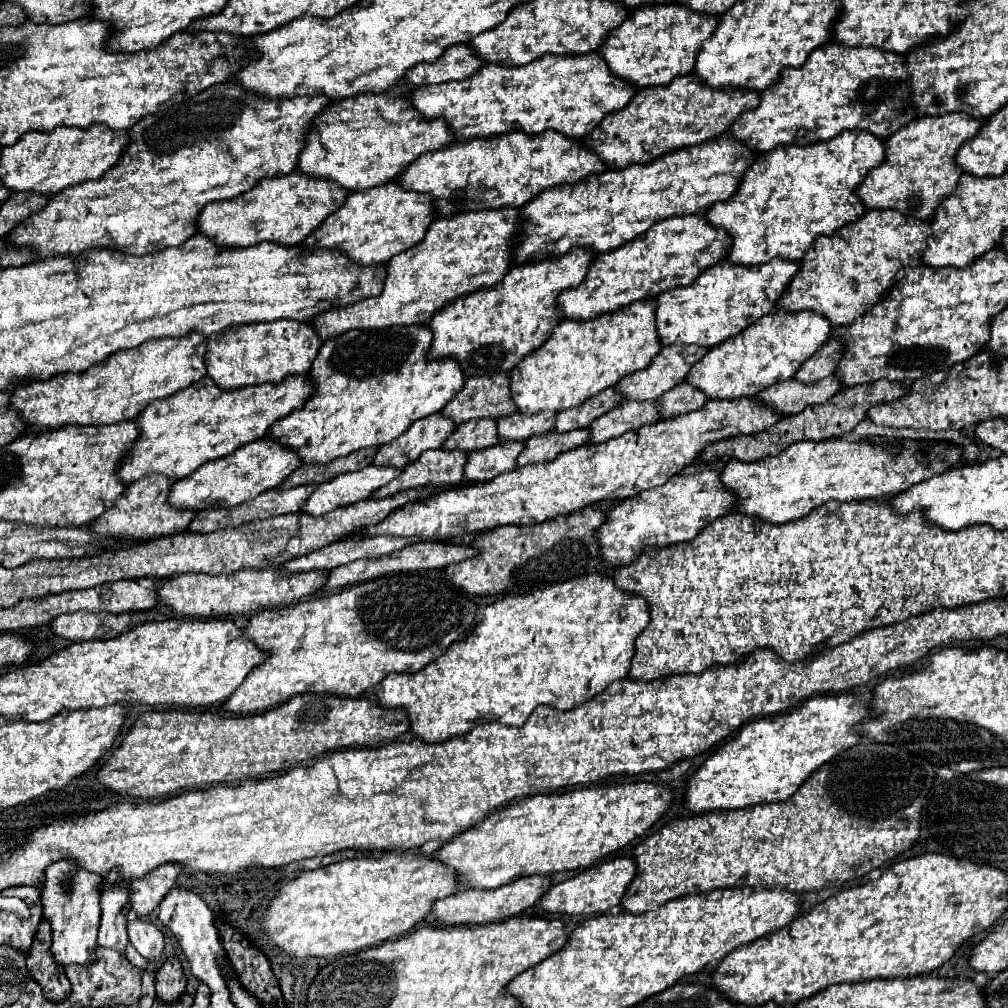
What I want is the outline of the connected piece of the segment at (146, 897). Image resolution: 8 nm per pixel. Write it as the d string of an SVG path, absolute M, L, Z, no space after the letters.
M163 864L155 870L151 870L147 876L133 880L129 884L129 900L131 900L131 910L143 918L151 914L163 896L175 886L177 876L181 874L183 866L179 864Z

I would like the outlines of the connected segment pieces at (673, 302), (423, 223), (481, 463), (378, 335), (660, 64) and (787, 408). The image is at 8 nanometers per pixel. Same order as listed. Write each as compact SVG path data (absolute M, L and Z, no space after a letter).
M773 258L767 264L739 266L729 260L707 268L691 286L663 292L657 302L657 330L661 344L703 344L713 348L727 338L737 336L761 316L769 314L793 276L799 272L799 262Z
M391 180L371 190L351 192L343 208L331 214L301 246L309 250L341 250L359 266L373 266L419 244L433 218L435 206L431 194L405 190L397 180Z
M505 442L493 448L471 452L465 464L465 478L471 482L487 482L503 472L511 472L517 466L517 456L525 448L525 442Z
M427 324L349 330L343 336L325 340L309 372L309 378L315 386L315 394L309 398L309 402L305 402L305 408L295 410L289 416L277 420L269 428L267 438L279 440L281 444L293 448L303 462L313 464L329 464L339 456L349 456L351 452L357 452L367 446L383 446L399 438L415 420L441 412L443 406L465 384L465 374L455 358L427 358L431 340L433 332Z
M655 4L655 8L635 8L629 18L609 32L603 46L597 50L611 72L633 86L667 86L673 78L693 72L701 44L715 32L719 16L705 16L679 8L679 4Z
M827 376L813 384L801 384L791 378L783 380L783 384L773 384L771 388L765 388L759 396L763 402L767 402L767 406L773 406L775 410L791 416L799 414L807 406L825 404L839 390L843 390L843 384L837 376Z

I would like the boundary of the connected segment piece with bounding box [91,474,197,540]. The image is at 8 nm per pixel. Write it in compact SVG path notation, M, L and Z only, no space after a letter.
M147 476L129 484L127 492L113 508L109 508L101 518L91 522L91 530L99 532L101 536L123 536L123 538L137 538L137 540L155 540L161 536L171 536L177 532L185 532L191 520L195 518L195 510L181 510L167 502L169 490L177 480L169 476Z

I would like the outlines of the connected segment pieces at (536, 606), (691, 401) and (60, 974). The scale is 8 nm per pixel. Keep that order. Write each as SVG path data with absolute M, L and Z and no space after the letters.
M585 574L585 576L577 576L573 580L567 582L559 582L553 586L547 586L543 590L535 590L531 594L507 594L503 598L499 598L497 602L489 604L489 612L483 616L481 622L475 624L475 628L469 632L469 638L463 638L459 642L455 642L445 654L441 654L435 662L427 664L423 670L415 672L415 674L391 674L381 682L381 688L377 692L377 698L383 706L391 706L391 708L405 708L411 720L411 732L415 732L421 740L425 742L443 742L451 736L459 736L469 732L471 728L475 728L477 724L481 724L487 716L487 722L501 722L507 726L523 726L525 720L529 718L529 714L539 706L539 704L547 704L559 710L571 710L587 700L591 700L593 696L601 694L611 682L621 680L629 674L629 666L635 654L635 638L641 634L641 630L649 624L651 616L649 616L649 604L639 598L637 594L631 592L623 592L615 586L613 578L603 576L603 574Z
M683 382L683 384L677 384L675 388L671 388L671 392L665 392L657 400L657 408L661 412L661 418L673 418L679 414L695 412L697 408L703 408L703 404L707 400L709 398L705 394L701 394L699 388L691 386L689 382Z
M41 918L33 944L27 952L27 968L35 982L41 984L47 998L61 1000L71 992L63 966L59 966L51 954L51 924L45 918Z

